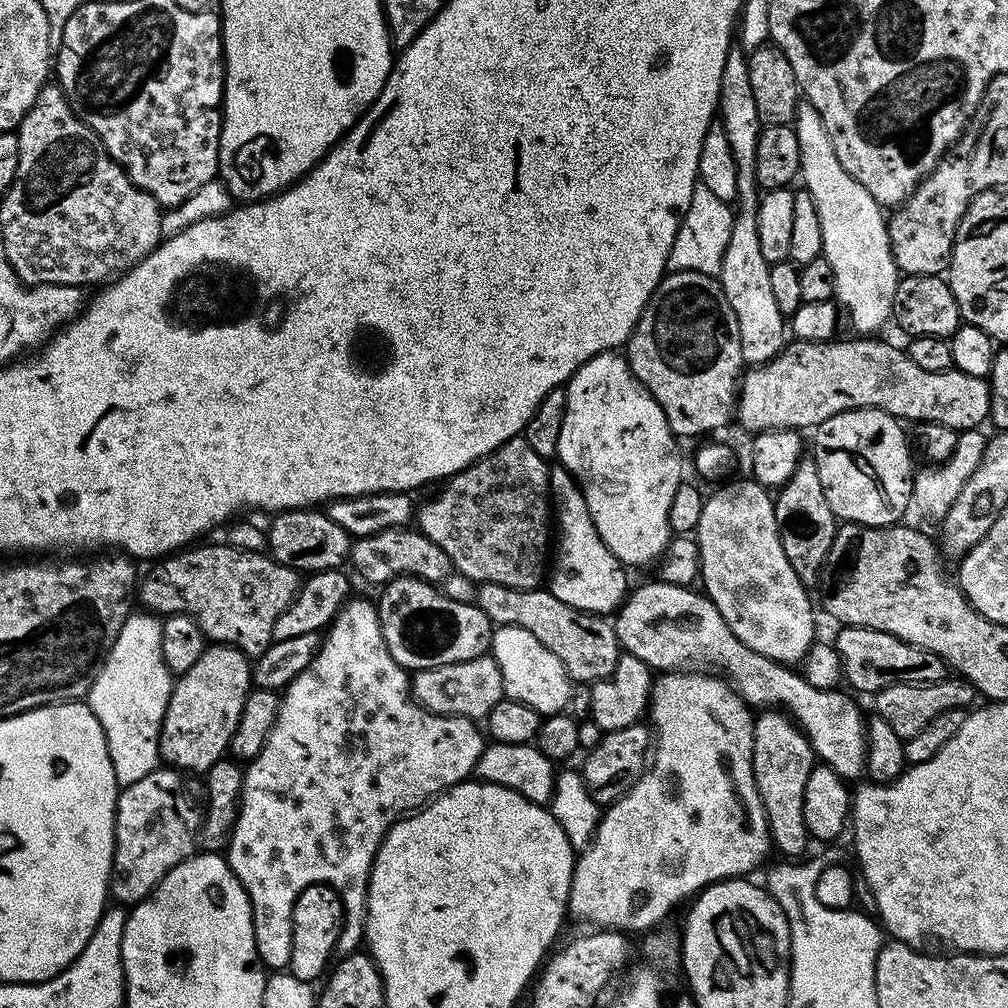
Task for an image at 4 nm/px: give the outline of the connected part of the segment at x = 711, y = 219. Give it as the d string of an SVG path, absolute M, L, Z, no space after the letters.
M698 186L690 198L690 206L678 226L674 246L668 255L668 272L701 272L707 276L719 277L722 256L726 254L726 244L730 242L730 230L734 208L722 202L711 190Z

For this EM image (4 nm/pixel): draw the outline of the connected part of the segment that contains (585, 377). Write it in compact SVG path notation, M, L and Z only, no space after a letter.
M615 351L598 354L594 358L587 360L568 379L566 385L566 414L562 418L562 434L558 434L556 456L563 468L576 479L577 486L582 490L582 494L586 498L586 506L590 506L590 518L594 518L594 526L598 526L598 534L602 538L602 542L606 542L608 549L625 566L648 564L652 559L655 561L657 558L663 557L668 548L668 541L673 539L674 533L670 523L672 503L676 497L678 486L682 482L683 476L680 475L684 472L683 466L680 465L680 452L676 449L676 444L678 444L677 437L672 435L670 426L666 422L666 414L662 414L662 406L658 406L658 402L649 394L646 386L642 386L642 382L638 382L638 378L630 370L627 359L623 355L617 354Z

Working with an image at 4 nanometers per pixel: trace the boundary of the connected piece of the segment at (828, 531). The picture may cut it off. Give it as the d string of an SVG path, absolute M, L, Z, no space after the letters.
M811 458L801 459L787 484L779 489L774 501L782 549L805 585L812 586L820 567L822 569L825 567L828 551L832 548L838 527L836 516L830 510L830 502L826 502L822 482L818 482L816 461Z

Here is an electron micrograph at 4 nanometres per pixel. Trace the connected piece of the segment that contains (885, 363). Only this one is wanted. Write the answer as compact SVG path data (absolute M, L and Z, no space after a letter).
M833 338L825 340L823 344L818 342L806 342L805 340L793 339L791 342L785 343L784 349L778 353L770 362L758 364L749 367L743 373L738 389L738 399L736 401L735 419L740 420L740 424L749 434L757 432L774 432L777 428L786 428L789 430L815 430L819 424L826 422L826 418L834 418L834 414L842 414L849 412L855 408L880 408L884 412L890 413L901 422L909 422L908 420L916 420L915 422L923 422L926 424L941 424L942 426L950 426L954 431L970 432L981 427L983 420L989 419L992 411L992 385L985 377L975 376L974 374L962 374L954 367L947 368L941 372L934 370L922 370L922 366L917 366L913 360L908 357L907 351L903 347L895 348L892 344L887 344L884 340L876 340L880 338L852 338L856 340L839 340Z

